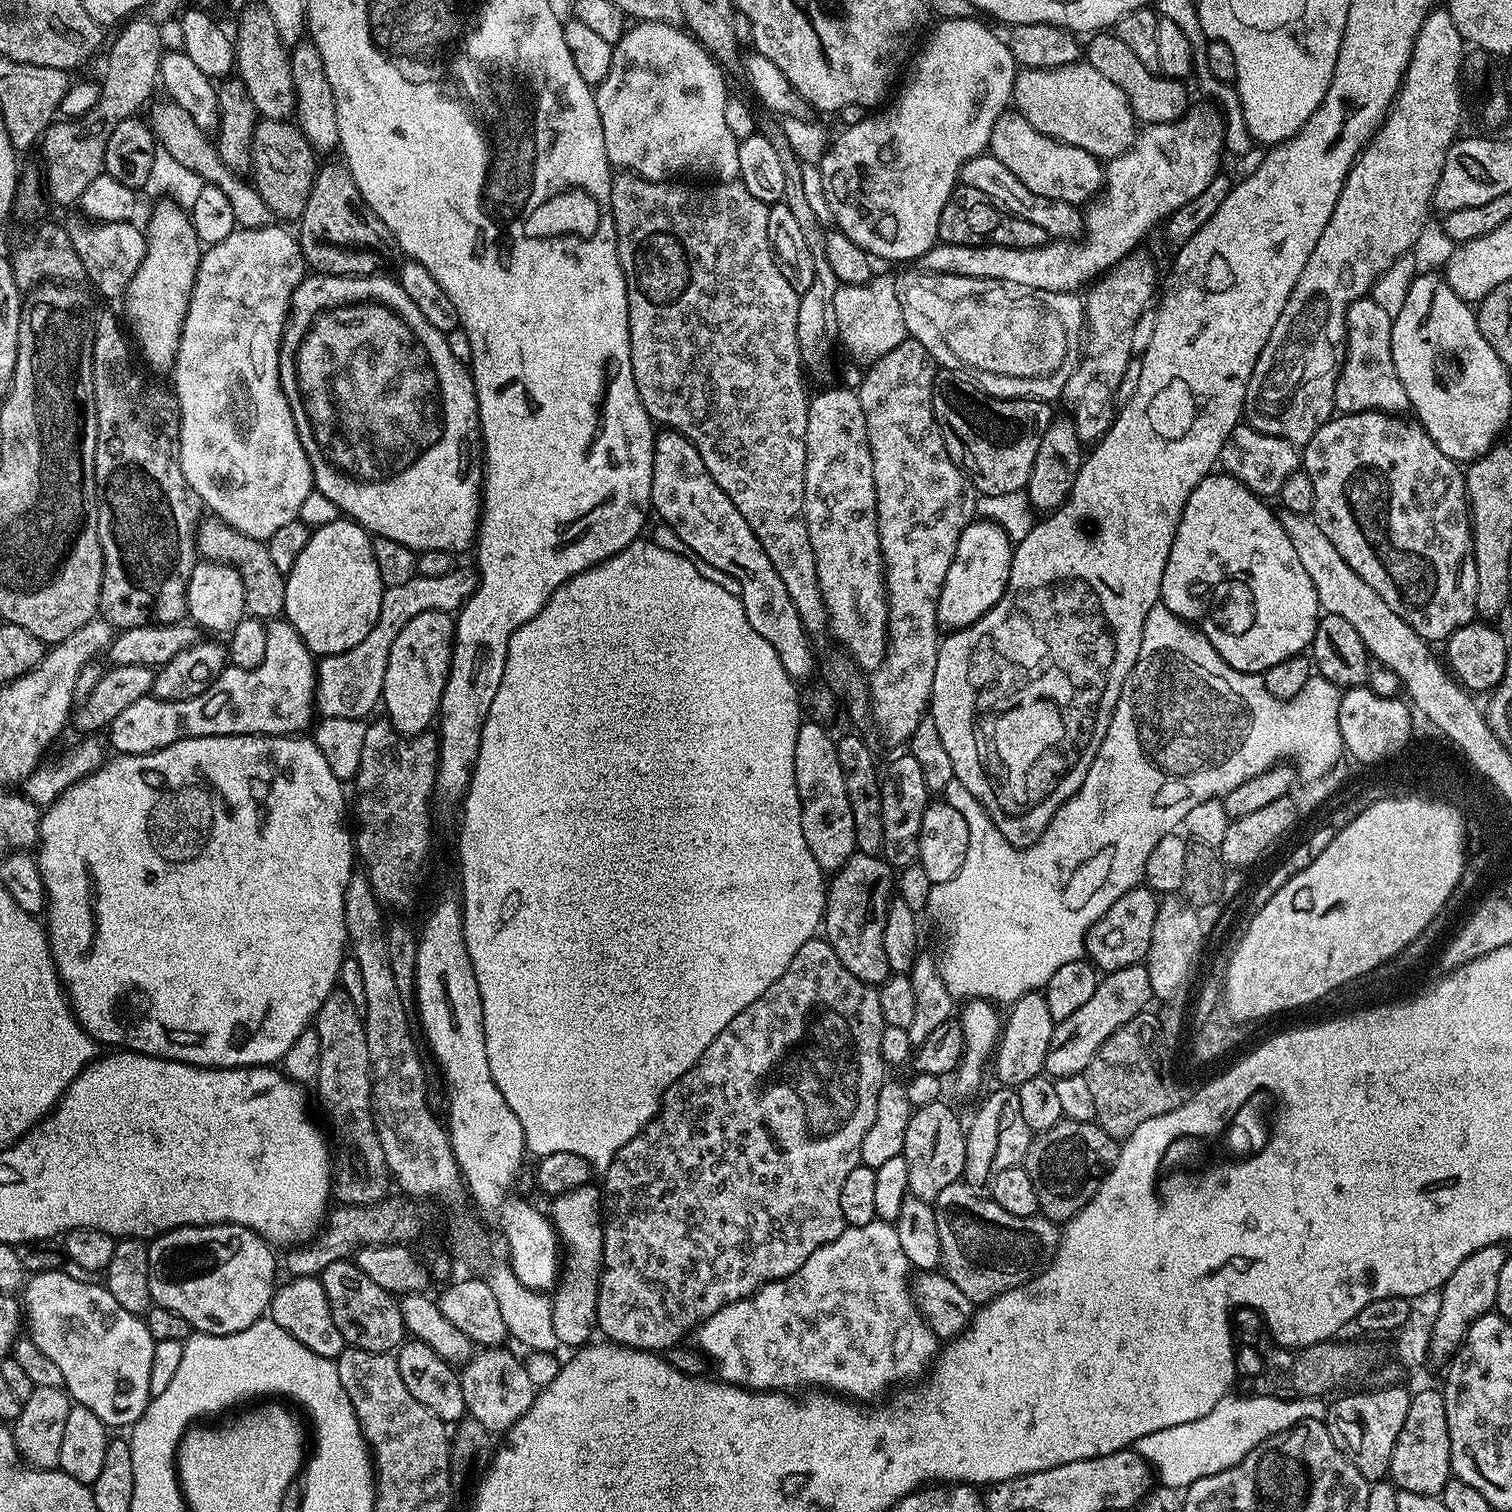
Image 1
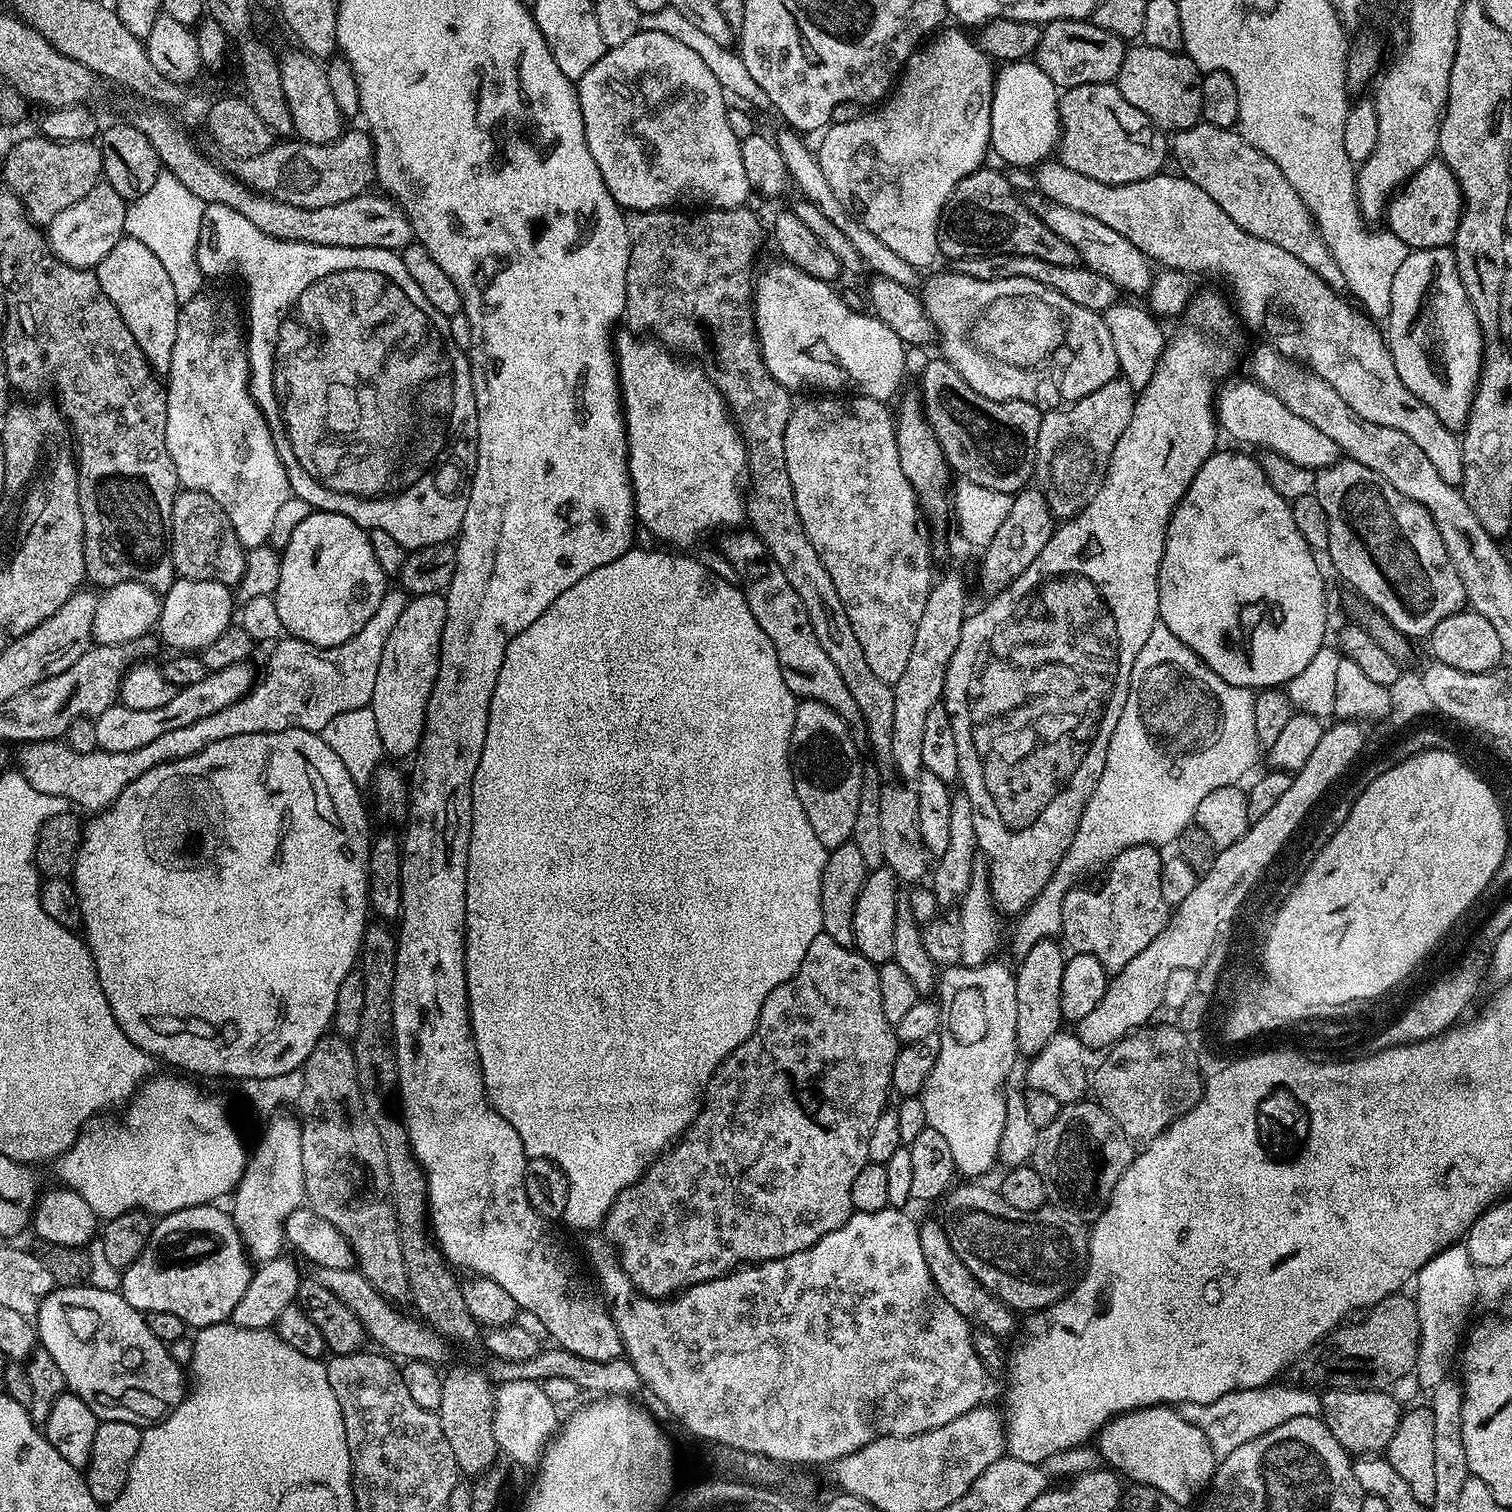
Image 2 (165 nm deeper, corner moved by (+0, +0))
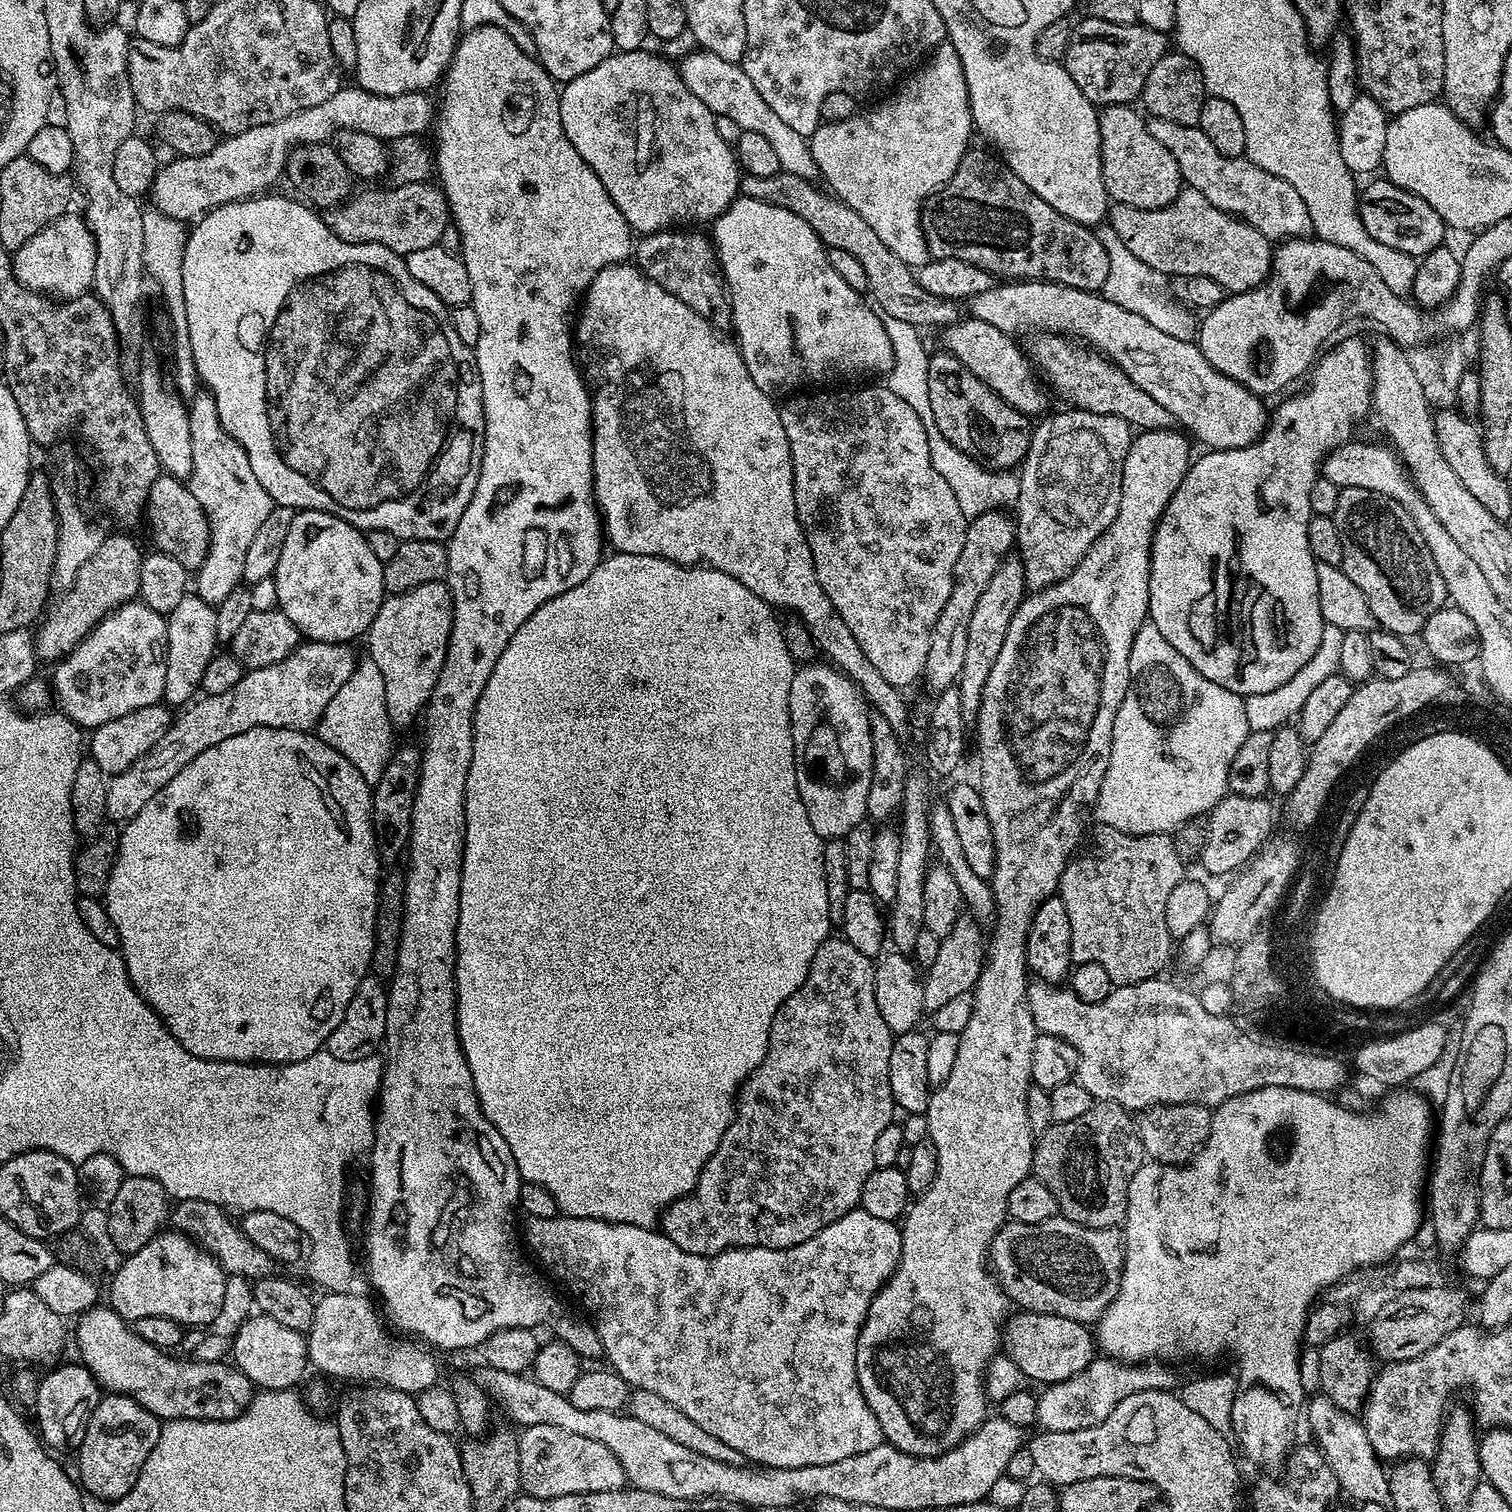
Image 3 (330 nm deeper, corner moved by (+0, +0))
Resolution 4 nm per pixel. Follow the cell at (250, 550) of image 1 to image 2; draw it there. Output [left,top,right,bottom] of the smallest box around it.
[170,491,246,586]

